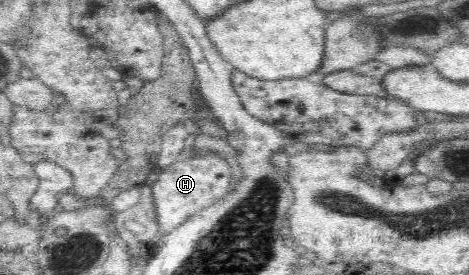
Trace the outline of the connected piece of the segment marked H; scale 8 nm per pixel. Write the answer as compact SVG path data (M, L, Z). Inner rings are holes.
M216 152L206 153L202 157L178 159L172 165L160 169L158 178L150 185L158 222L158 233L154 242L161 240L175 227L181 226L192 215L198 215L200 211L214 207L219 199L230 193L234 187L233 183L232 168L226 164L224 156Z

